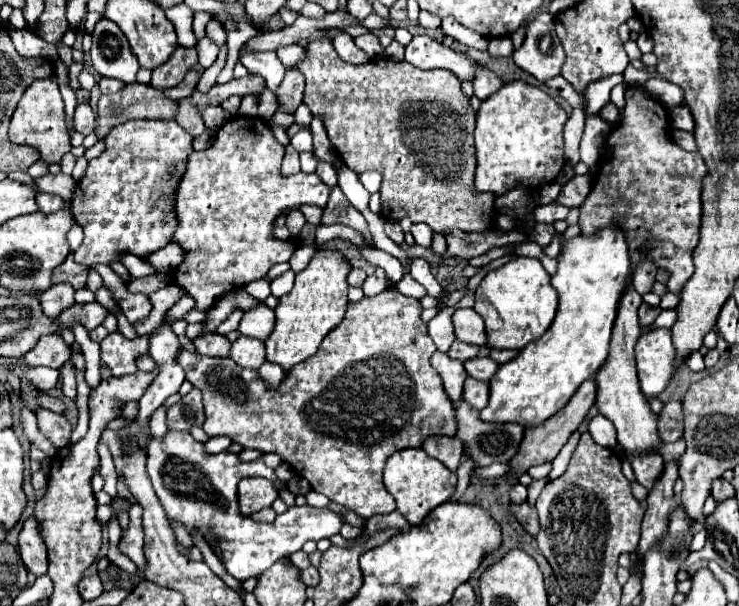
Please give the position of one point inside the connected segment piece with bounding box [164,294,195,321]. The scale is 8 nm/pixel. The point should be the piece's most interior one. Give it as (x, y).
(186, 303)

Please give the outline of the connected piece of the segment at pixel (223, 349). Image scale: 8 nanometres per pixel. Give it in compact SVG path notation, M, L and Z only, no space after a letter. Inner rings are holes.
M208 333L192 339L196 353L208 355L208 357L226 357L230 351L230 341L218 333Z

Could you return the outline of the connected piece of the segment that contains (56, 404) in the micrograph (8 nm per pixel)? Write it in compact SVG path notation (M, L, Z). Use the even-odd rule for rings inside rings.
M38 393L36 399L38 399L40 407L44 407L44 409L50 409L50 411L54 411L54 413L64 413L64 411L66 411L66 405L64 405L62 399L58 399L58 397L48 397L48 395L44 395L44 393Z

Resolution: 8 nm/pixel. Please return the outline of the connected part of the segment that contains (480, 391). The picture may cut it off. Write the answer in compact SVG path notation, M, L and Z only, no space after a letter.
M472 377L464 383L464 401L468 401L474 409L484 409L488 405L490 385L486 381L476 381Z

